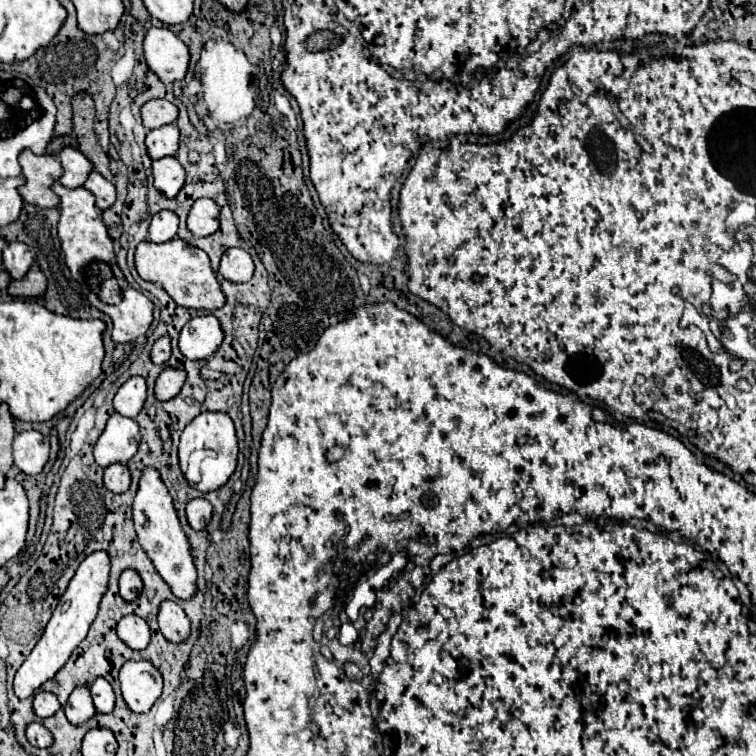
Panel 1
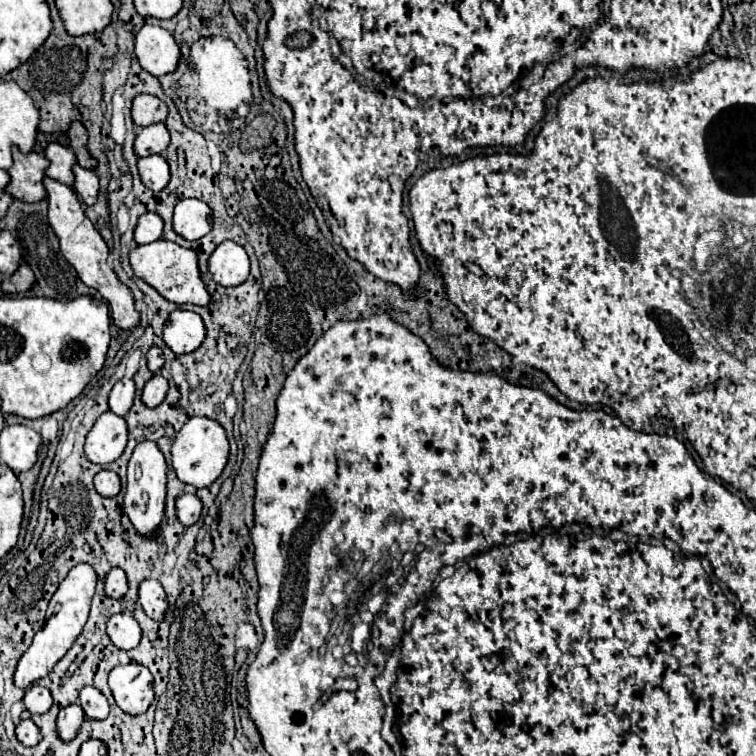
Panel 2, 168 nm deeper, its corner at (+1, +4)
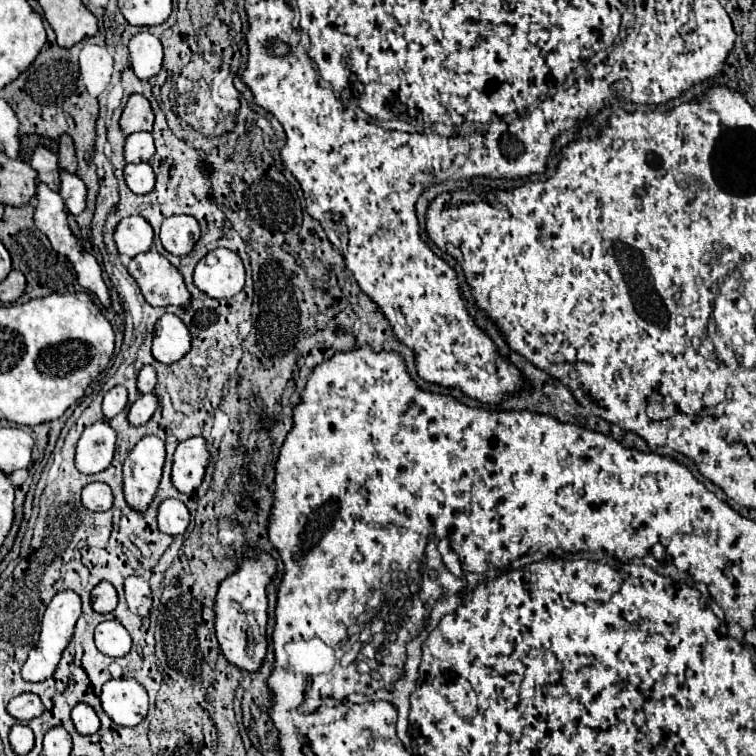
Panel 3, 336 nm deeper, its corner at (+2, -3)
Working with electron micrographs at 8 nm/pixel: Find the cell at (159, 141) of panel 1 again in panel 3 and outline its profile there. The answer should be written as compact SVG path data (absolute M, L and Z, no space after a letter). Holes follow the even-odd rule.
M134 132L126 136L124 160L126 162L148 162L154 156L154 138L150 132Z

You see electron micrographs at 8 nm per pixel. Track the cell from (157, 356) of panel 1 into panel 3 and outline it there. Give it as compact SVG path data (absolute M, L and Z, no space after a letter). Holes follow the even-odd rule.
M144 366L144 368L138 372L138 382L136 382L136 386L138 386L138 392L140 392L140 394L152 392L154 386L156 386L156 370L154 370L152 366Z

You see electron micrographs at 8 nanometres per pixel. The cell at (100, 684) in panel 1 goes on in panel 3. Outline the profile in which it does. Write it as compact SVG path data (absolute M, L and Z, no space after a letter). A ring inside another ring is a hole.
M78 704L72 710L72 722L74 722L76 732L82 734L82 736L96 734L98 728L100 728L100 720L98 720L96 712L88 704Z

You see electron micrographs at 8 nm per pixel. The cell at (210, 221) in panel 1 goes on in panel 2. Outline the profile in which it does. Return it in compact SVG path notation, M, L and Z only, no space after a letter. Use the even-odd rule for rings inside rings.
M183 199L173 213L173 229L187 241L197 241L211 231L211 209L201 199Z

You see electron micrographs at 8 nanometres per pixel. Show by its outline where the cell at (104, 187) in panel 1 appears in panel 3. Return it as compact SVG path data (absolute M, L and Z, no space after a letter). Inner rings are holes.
M60 170L60 196L64 198L70 214L80 214L86 208L86 186L84 182L66 170Z

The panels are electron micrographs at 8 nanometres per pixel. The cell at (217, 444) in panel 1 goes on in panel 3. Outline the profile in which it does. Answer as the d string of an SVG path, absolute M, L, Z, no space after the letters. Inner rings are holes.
M202 436L180 442L174 452L172 484L184 494L192 494L204 478L206 464L208 464L208 450L206 440Z

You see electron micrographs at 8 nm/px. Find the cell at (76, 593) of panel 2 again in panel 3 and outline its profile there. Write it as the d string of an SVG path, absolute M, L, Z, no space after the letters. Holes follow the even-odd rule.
M66 590L60 592L52 598L52 602L48 604L44 618L42 618L42 632L38 638L38 644L34 646L34 650L30 650L26 664L22 666L22 678L28 682L42 682L46 678L50 678L62 658L62 650L68 646L72 634L74 634L74 624L80 616L80 598L78 594Z

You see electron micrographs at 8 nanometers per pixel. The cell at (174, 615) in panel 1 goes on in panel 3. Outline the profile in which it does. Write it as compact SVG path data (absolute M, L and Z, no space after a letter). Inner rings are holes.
M128 576L124 580L124 592L126 592L126 604L136 616L148 616L152 608L152 596L150 586L140 576Z

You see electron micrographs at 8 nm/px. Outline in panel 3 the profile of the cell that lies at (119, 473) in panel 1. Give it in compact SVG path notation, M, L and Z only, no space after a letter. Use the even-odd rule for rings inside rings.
M94 482L84 486L82 490L82 506L92 512L102 512L112 506L112 490L102 482Z

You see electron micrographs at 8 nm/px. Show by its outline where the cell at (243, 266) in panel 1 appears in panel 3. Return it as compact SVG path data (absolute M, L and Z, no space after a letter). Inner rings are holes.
M216 248L194 268L194 284L210 298L232 298L244 288L244 266L238 254Z

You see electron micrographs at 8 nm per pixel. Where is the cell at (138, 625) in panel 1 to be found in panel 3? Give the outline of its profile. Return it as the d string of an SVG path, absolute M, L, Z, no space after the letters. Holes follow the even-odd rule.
M100 622L94 630L96 648L110 658L126 656L132 648L132 638L120 622Z

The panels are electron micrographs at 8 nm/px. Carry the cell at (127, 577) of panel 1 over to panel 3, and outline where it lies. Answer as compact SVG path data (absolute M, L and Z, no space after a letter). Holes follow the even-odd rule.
M100 582L98 586L94 586L92 590L92 608L98 614L108 614L116 608L118 598L116 598L116 590L110 582Z

